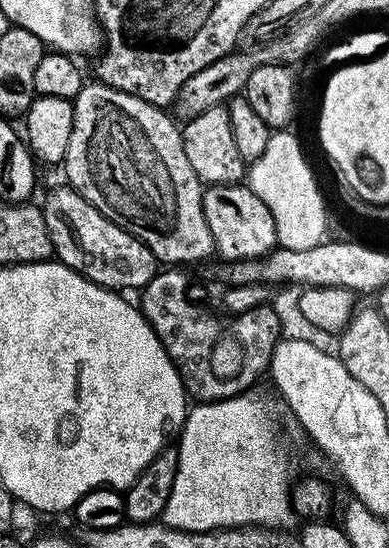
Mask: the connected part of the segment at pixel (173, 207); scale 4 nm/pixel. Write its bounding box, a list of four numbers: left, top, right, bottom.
[61,80,216,264]

